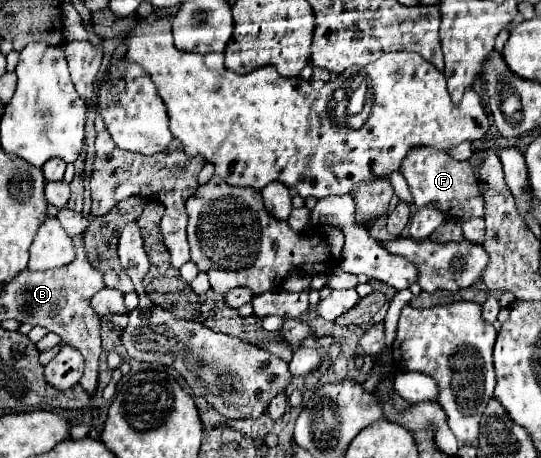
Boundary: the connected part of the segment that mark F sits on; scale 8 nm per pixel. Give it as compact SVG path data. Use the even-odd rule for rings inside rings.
M418 147L418 151L412 149L404 159L402 175L408 181L416 207L434 205L446 215L462 221L470 217L484 217L484 197L474 167L468 161L456 161L448 153L432 147Z

